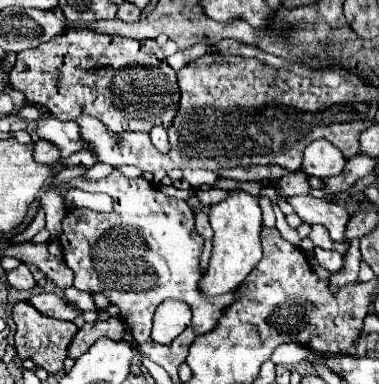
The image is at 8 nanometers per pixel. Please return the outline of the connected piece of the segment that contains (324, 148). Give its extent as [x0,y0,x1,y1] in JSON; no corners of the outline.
[302,140,346,178]

